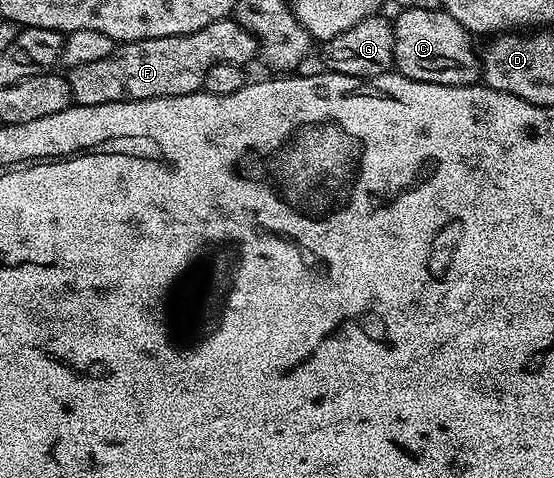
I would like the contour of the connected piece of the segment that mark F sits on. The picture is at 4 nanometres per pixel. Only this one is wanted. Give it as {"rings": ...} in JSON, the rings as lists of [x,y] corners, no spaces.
{"rings":[[[230,17],[215,21],[195,33],[140,39],[134,43],[114,46],[109,57],[68,68],[67,78],[71,85],[71,97],[78,107],[130,103],[194,95],[196,91],[202,90],[203,77],[207,77],[207,69],[211,69],[211,65],[234,63],[245,67],[252,59],[256,60],[258,55],[257,38]]]}

